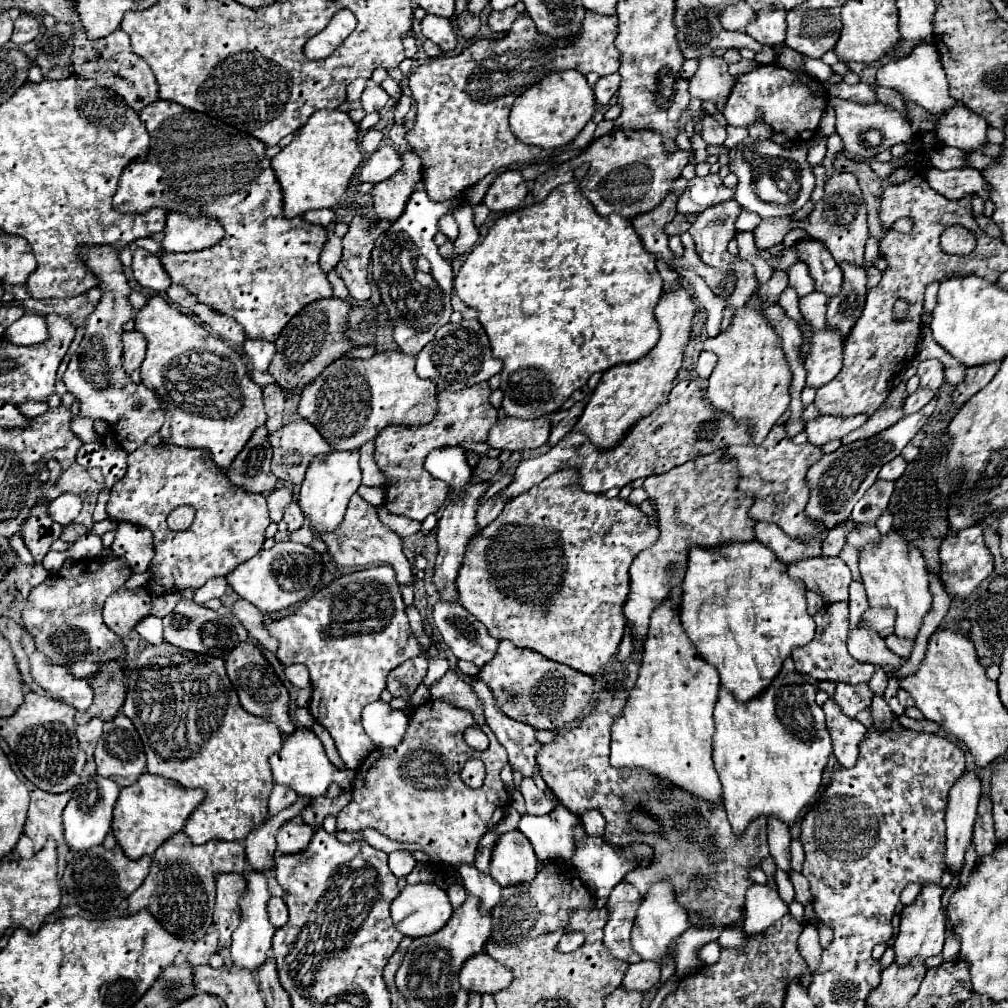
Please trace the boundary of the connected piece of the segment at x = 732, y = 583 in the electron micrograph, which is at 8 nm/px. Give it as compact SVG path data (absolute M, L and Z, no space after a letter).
M759 540L723 542L715 550L691 544L681 600L681 620L687 636L697 646L699 654L719 668L721 686L729 688L739 702L747 702L761 694L773 682L791 650L795 646L809 644L815 636L813 616L807 614L805 586L801 580L791 578L787 574L787 566Z

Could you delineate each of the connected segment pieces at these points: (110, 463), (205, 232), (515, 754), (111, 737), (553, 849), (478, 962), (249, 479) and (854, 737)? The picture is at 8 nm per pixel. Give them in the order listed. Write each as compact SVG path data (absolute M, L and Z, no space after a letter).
M103 442L95 444L83 444L83 448L77 453L76 461L83 468L101 468L103 476L105 476L105 486L111 488L115 482L119 482L127 470L127 462L125 462L127 454L123 452L123 448L119 448L119 444L111 444L105 446Z
M169 212L161 246L169 252L197 252L215 246L223 234L223 226L211 216L183 216L181 212Z
M471 680L471 688L477 692L485 706L485 718L493 734L497 736L499 744L509 754L509 764L519 770L523 776L533 776L537 768L535 764L535 752L541 748L541 744L535 740L535 730L523 722L511 720L505 716L493 702L491 690L481 680Z
M117 714L115 718L103 724L103 734L95 746L95 764L97 764L97 774L115 780L121 788L131 786L145 772L145 752L141 738L125 714Z
M557 806L545 816L521 814L517 830L533 844L539 860L567 860L575 852L575 840L571 840L571 828L575 828L577 816L567 812L565 806Z
M487 952L471 956L459 974L459 982L465 990L477 990L481 994L495 994L501 988L507 988L513 980L511 970L501 962L493 960Z
M259 426L245 448L237 454L233 464L227 468L227 480L233 488L243 488L245 492L271 492L277 478L269 470L271 464L271 444L267 442L267 426Z
M835 698L825 702L823 710L827 716L825 722L827 722L827 730L829 730L831 740L833 740L833 752L837 756L839 766L843 766L843 768L855 766L857 754L859 754L859 742L863 740L867 728L861 722L847 718L839 710Z

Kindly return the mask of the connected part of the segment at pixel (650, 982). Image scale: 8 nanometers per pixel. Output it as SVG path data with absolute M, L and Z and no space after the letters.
M647 960L631 964L623 978L625 988L635 988L639 992L651 990L655 984L659 984L659 964Z

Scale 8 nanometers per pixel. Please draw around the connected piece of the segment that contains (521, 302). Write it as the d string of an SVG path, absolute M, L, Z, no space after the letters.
M569 182L559 188L555 188L543 202L537 202L533 206L517 208L511 214L503 214L487 232L481 244L477 244L467 260L463 262L457 278L455 278L455 294L471 308L479 312L479 322L483 324L493 356L503 362L501 370L501 390L503 390L503 410L509 416L515 418L539 418L553 414L561 408L561 404L581 386L587 384L589 376L595 372L605 372L621 362L635 362L641 356L645 356L659 340L659 324L655 320L655 306L663 294L663 280L657 278L657 266L655 266L655 254L647 252L639 234L635 232L631 220L623 220L619 214L611 214L607 218L595 214L591 202L581 194L579 184Z

